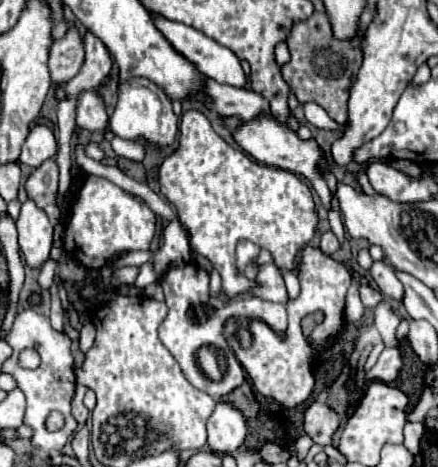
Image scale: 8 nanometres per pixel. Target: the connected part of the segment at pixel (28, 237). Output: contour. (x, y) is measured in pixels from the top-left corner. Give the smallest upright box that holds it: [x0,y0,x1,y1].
[17,199,53,267]

